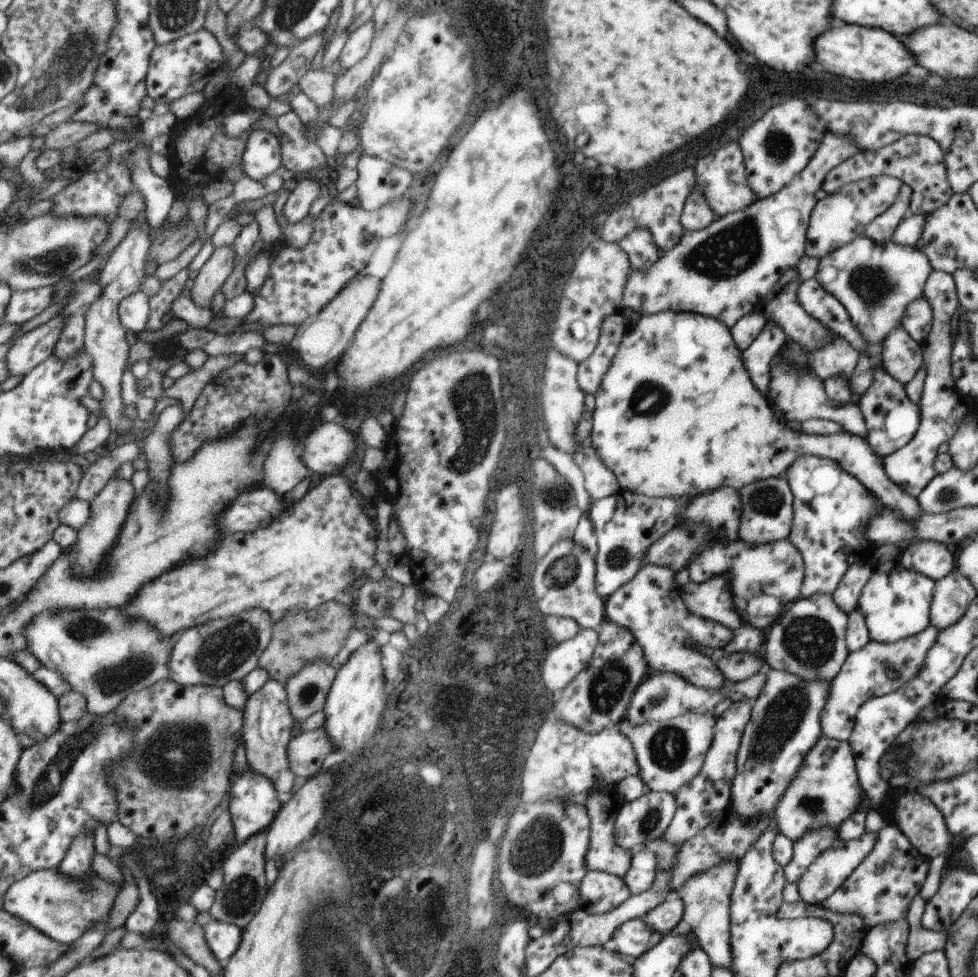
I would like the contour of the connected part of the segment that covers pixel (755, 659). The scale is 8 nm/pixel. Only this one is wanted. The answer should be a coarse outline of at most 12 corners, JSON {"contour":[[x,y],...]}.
{"contour":[[751,652],[729,654],[715,666],[739,684],[765,668]]}

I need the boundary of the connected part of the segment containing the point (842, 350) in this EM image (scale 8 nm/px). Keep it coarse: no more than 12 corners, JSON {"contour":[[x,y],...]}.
{"contour":[[835,336],[807,354],[809,366],[823,382],[849,382],[859,352]]}

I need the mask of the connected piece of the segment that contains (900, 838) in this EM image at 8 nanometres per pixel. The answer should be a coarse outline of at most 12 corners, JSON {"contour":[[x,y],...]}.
{"contour":[[897,826],[819,906],[867,928],[907,918],[929,858]]}

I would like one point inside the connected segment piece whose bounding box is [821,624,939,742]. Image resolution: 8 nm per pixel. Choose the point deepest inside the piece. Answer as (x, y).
(878, 669)

